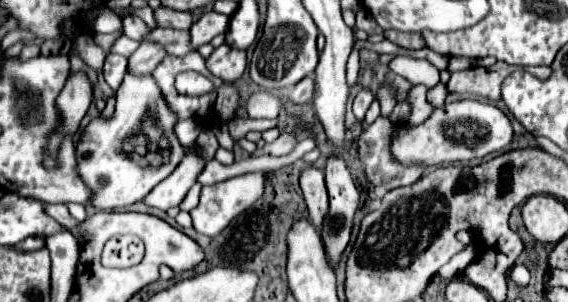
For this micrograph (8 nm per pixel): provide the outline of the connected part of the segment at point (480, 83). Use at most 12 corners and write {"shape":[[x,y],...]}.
{"shape":[[515,66],[451,72],[449,92],[497,102],[501,84]]}

